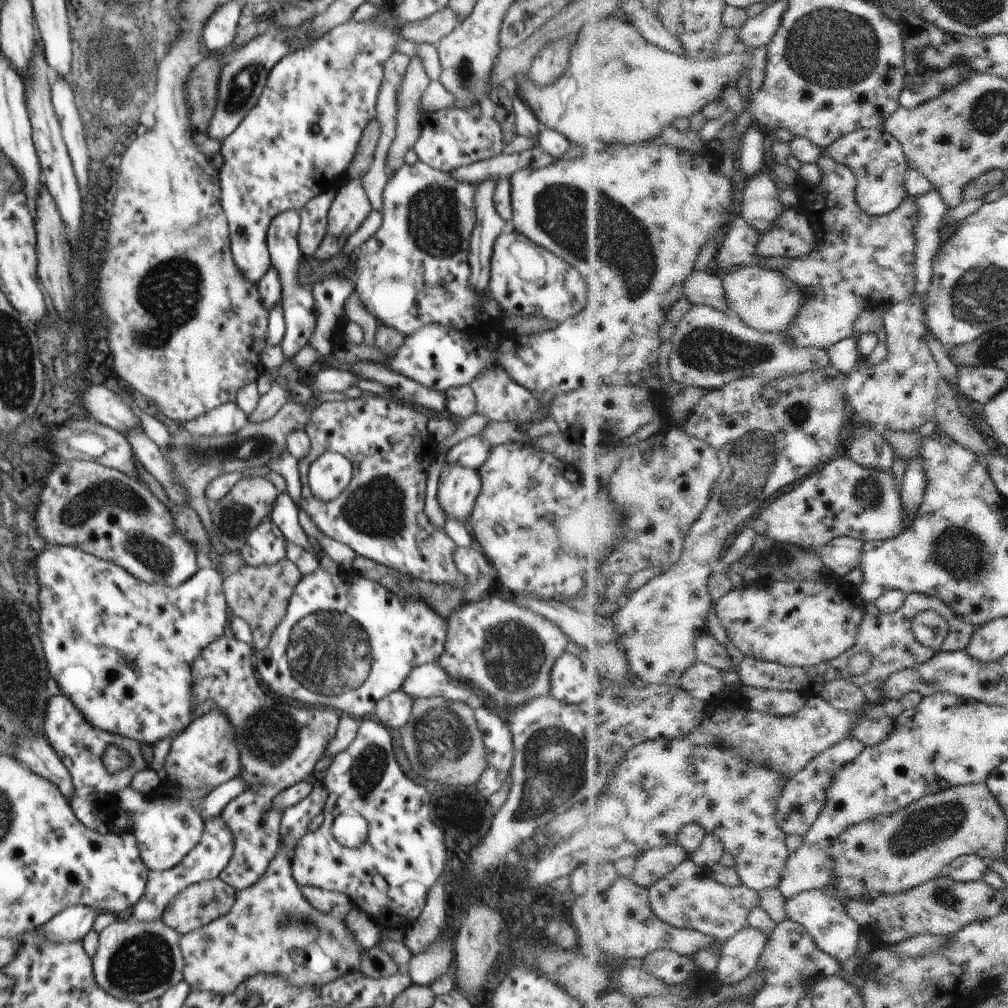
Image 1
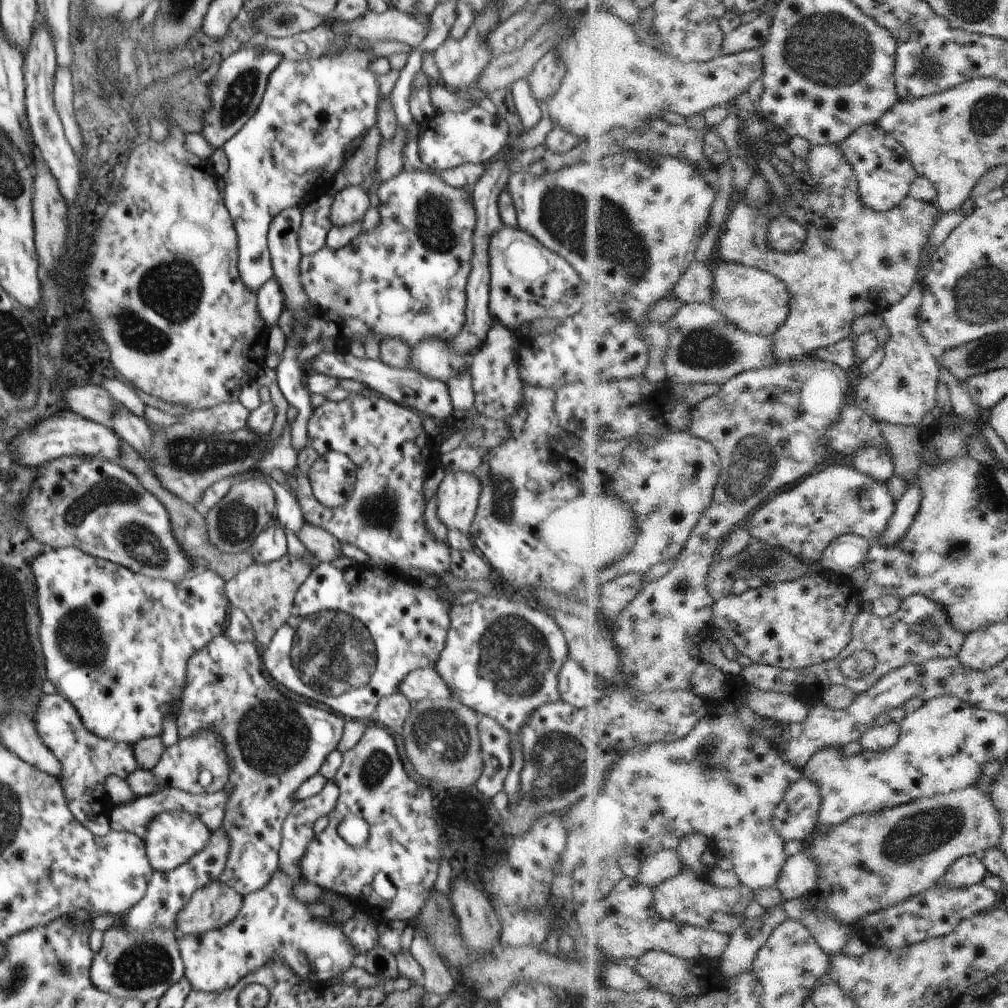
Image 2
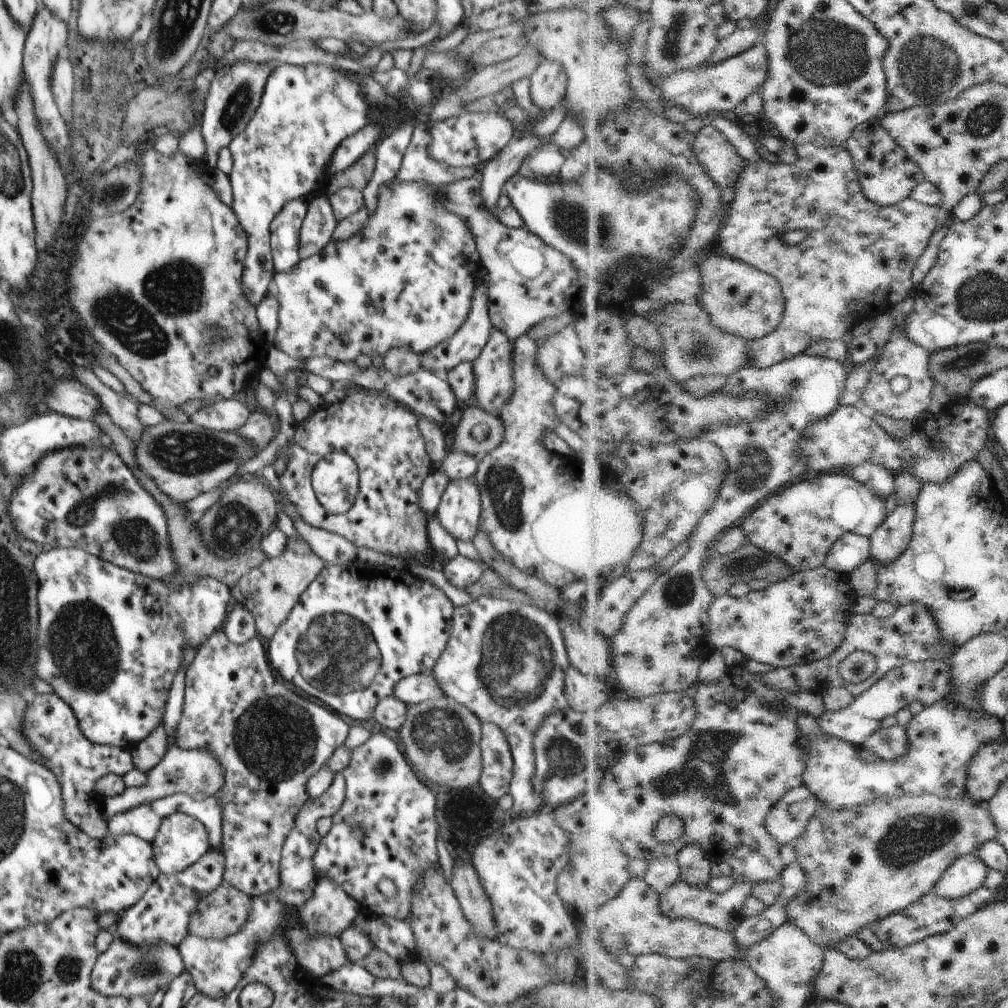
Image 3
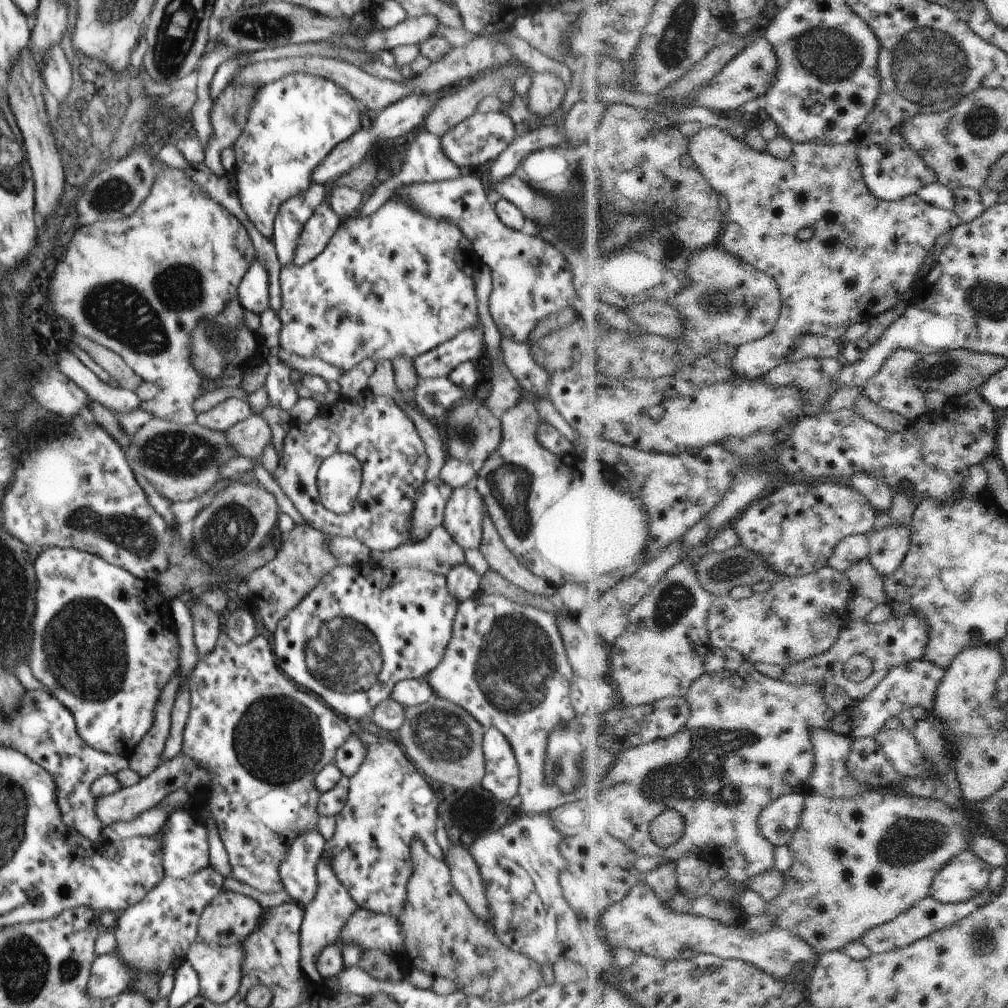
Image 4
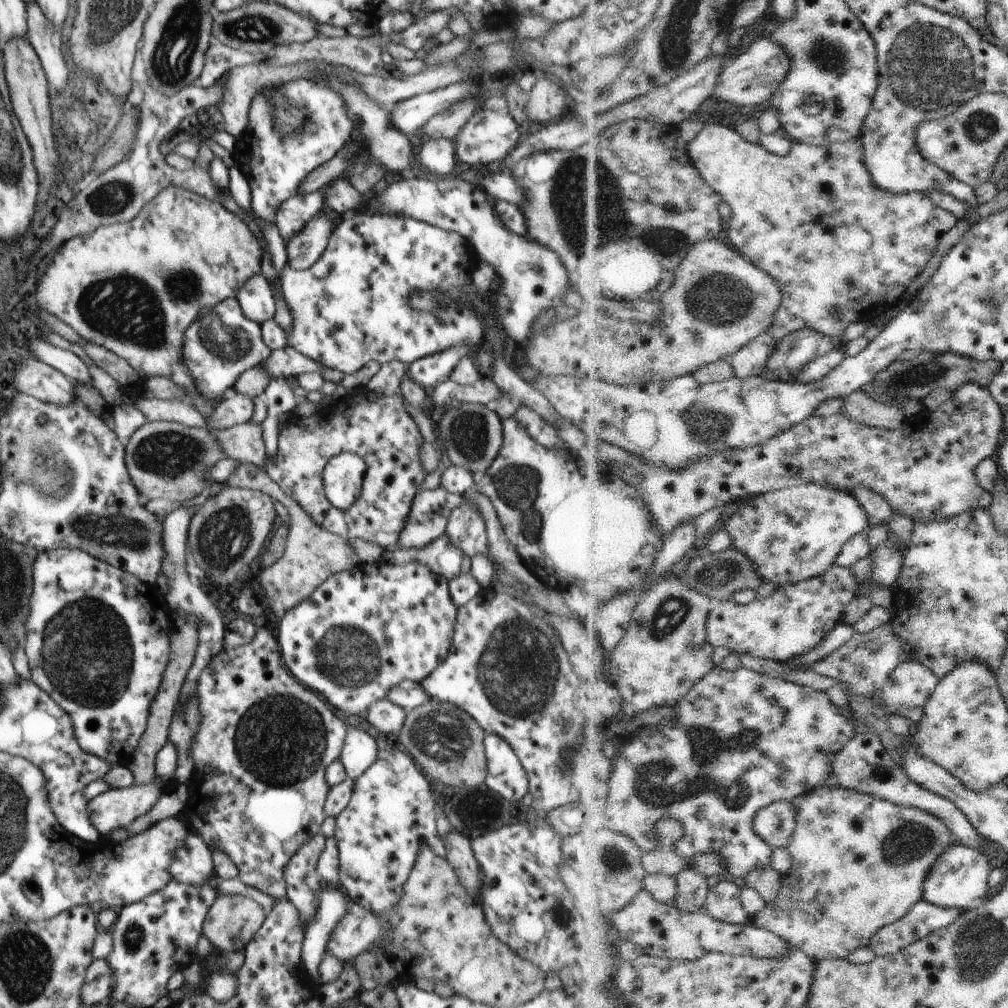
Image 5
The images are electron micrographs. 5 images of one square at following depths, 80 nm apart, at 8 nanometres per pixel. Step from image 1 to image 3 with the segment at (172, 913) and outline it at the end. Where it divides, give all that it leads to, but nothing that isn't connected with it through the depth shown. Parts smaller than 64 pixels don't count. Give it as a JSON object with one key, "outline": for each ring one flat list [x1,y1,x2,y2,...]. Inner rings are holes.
{"outline":[[226,880,220,884,217,890,209,893,197,907,197,910,190,916,189,935,204,939,223,940,228,936,237,934,249,920,253,898,237,890]]}

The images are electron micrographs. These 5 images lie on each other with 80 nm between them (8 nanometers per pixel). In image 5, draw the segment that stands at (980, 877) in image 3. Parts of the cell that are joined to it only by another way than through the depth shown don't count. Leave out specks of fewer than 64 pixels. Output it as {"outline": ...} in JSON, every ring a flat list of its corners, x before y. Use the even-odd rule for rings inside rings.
{"outline":[[957,840,954,846,944,852,944,856,940,856,938,864,930,872,930,878,926,880,925,900,943,908,970,908,976,900,988,896,988,882,994,869,990,858,984,852]]}

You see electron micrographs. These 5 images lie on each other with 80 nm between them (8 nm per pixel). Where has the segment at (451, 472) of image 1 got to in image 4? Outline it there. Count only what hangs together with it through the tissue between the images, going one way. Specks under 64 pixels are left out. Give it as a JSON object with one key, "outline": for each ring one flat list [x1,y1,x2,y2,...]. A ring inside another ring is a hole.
{"outline":[[473,484,452,489,450,500,444,506,441,526,463,550,478,549,482,542,484,506,480,492]]}

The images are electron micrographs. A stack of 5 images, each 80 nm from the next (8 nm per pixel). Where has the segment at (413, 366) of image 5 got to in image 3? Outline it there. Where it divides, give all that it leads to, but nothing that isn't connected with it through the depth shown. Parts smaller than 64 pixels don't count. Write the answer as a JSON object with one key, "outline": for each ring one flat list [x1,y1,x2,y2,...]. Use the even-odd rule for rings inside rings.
{"outline":[[482,268,476,274,476,278,474,278,472,306,470,306,470,312,468,312,464,325,454,336,421,355,421,369,445,376,448,370,455,368,462,362,474,362,478,358,478,354,484,349,484,346,486,346,486,342,488,342,493,330,489,316,488,302,487,271]]}

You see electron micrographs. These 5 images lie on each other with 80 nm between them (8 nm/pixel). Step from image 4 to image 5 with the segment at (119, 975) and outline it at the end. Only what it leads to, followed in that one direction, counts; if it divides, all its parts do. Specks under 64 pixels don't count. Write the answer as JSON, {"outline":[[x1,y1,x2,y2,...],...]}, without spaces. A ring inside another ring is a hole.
{"outline":[[95,959,86,972,81,992,82,1002,90,1007,108,1002,112,990,114,990,114,974,110,970,110,962]]}

